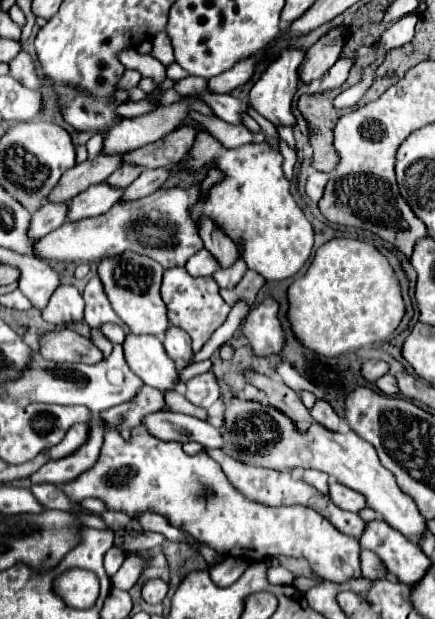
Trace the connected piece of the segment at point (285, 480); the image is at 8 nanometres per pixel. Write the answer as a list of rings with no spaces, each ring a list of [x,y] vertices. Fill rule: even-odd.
[[[206,450],[220,466],[222,470],[226,472],[226,476],[230,478],[230,482],[250,500],[258,500],[258,502],[264,502],[264,504],[270,504],[270,506],[284,506],[284,504],[302,504],[302,506],[308,506],[308,508],[314,508],[316,512],[320,512],[326,520],[332,522],[334,528],[338,528],[342,534],[348,534],[352,538],[360,538],[362,532],[364,532],[364,526],[366,522],[354,514],[354,512],[346,512],[346,510],[340,510],[338,506],[334,506],[334,502],[320,494],[316,488],[312,488],[310,484],[306,484],[304,480],[296,480],[290,476],[289,470],[283,472],[277,470],[270,470],[270,468],[260,468],[260,466],[246,466],[244,462],[234,462],[234,458],[226,458],[226,454],[222,454],[220,450]]]

